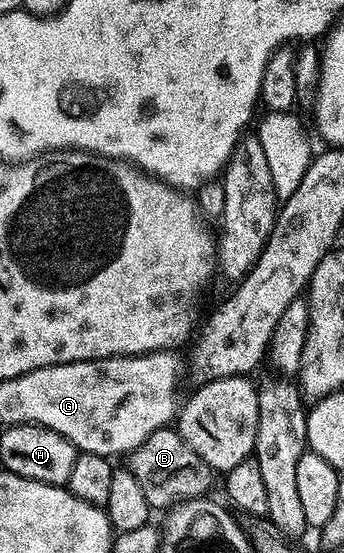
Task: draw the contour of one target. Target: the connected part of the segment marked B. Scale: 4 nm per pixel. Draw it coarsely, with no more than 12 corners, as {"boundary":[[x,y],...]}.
{"boundary":[[176,427],[127,456],[154,509],[201,498],[213,467]]}

